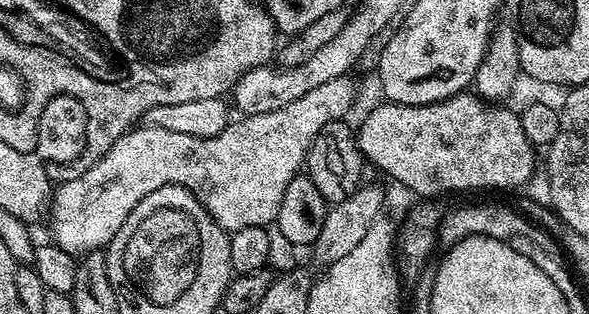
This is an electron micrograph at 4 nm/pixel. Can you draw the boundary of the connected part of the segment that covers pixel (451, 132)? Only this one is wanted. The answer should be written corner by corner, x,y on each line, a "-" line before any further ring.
462,91
458,93
456,97
448,97
448,99
446,99
445,101
437,101
434,103
434,105
395,105
392,103
381,103
381,106
379,106
378,109
373,109
370,111
369,114
366,115
365,122
362,123
361,130
359,130
357,133
357,141
355,137
355,145
356,148
360,150
362,158
364,158
364,160
368,162
368,164
370,161
370,163
373,164
375,168
382,169
382,171
385,172
386,175
389,177
398,177
398,179
401,180
403,184
410,185
410,187
413,188
414,191
417,193
422,193
419,195
425,199
436,198
436,193
449,193
452,191
452,189
513,189
516,187
516,185
522,185
522,187
528,186
530,184
530,181
533,180
535,176
535,170
533,170
533,168
535,168
537,165
537,157
535,154
533,154
533,145
531,142
529,142
529,137
527,134
525,134
525,129
523,126
521,126
520,119
517,118
511,110
499,108
503,107
498,107
496,104
493,103
486,103
484,100
481,99
481,97
474,95
472,92
469,91

